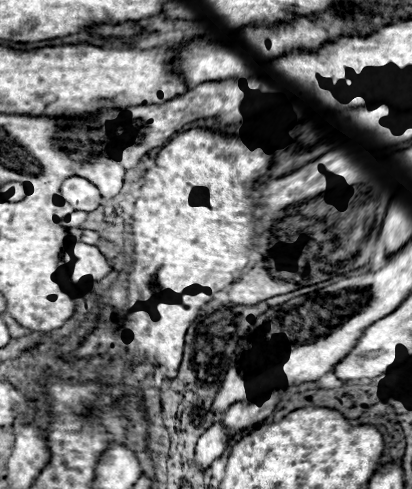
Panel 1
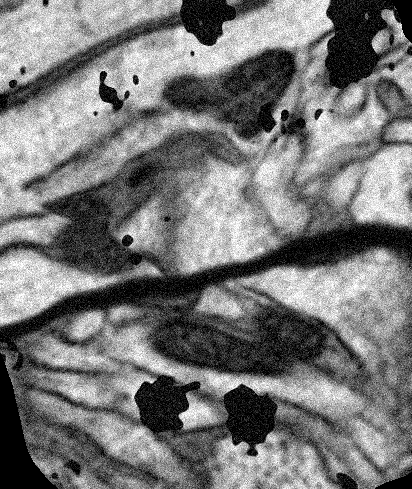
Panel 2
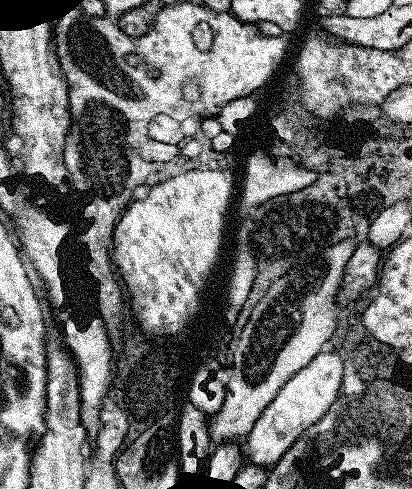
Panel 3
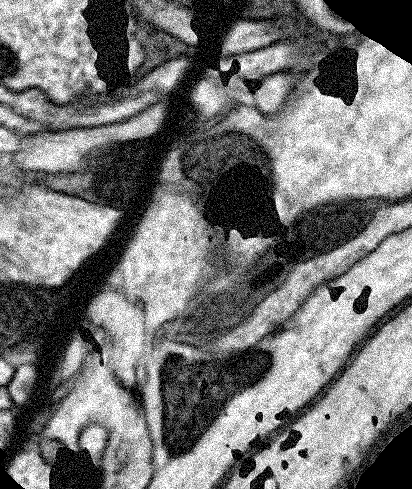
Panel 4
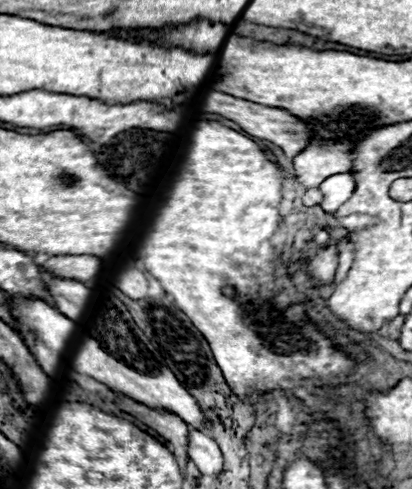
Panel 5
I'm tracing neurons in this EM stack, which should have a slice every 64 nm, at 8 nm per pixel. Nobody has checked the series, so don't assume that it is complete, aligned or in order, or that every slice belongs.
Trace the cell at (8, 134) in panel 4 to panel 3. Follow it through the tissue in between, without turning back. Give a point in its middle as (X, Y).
(387, 228)

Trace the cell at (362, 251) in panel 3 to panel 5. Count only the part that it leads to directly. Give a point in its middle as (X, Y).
(170, 427)

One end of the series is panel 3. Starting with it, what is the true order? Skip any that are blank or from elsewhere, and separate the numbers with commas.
3, 1, 5, 2, 4

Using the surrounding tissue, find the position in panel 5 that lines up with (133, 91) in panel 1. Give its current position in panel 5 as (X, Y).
(288, 92)

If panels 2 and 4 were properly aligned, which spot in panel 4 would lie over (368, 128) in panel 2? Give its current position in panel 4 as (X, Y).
(67, 411)

